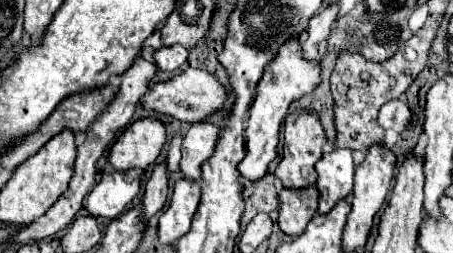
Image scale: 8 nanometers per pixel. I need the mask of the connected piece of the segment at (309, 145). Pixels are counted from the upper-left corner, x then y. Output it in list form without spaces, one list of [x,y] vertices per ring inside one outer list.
[[[293,112],[285,120],[285,146],[283,146],[283,160],[279,162],[275,176],[281,184],[289,190],[301,190],[305,186],[315,186],[315,162],[323,154],[325,146],[325,132],[315,112]]]

